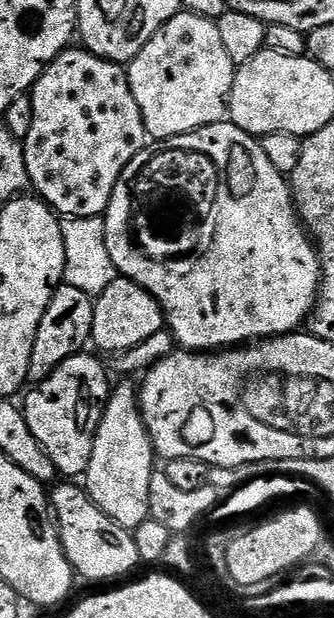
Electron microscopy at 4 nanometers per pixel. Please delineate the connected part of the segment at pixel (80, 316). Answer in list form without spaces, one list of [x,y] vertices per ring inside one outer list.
[[[62,282],[61,286],[53,288],[51,305],[47,305],[43,321],[39,321],[39,333],[35,333],[35,349],[31,349],[30,384],[36,385],[51,377],[51,373],[55,373],[63,361],[82,354],[90,346],[95,321],[94,302],[94,296],[83,293],[83,289],[75,289],[75,285]]]

